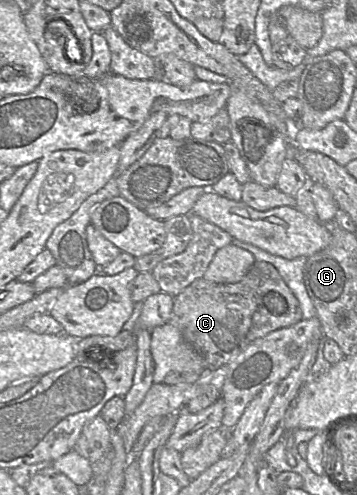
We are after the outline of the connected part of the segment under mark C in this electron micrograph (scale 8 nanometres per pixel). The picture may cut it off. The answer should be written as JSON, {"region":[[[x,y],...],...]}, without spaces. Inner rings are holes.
{"region":[[[256,261],[236,283],[218,284],[200,278],[174,297],[171,323],[184,339],[203,357],[206,372],[226,365],[251,342],[278,329],[293,326],[302,320],[299,301],[284,282],[277,269],[267,262]],[[270,291],[282,295],[288,309],[283,315],[268,310],[263,297]]]}

